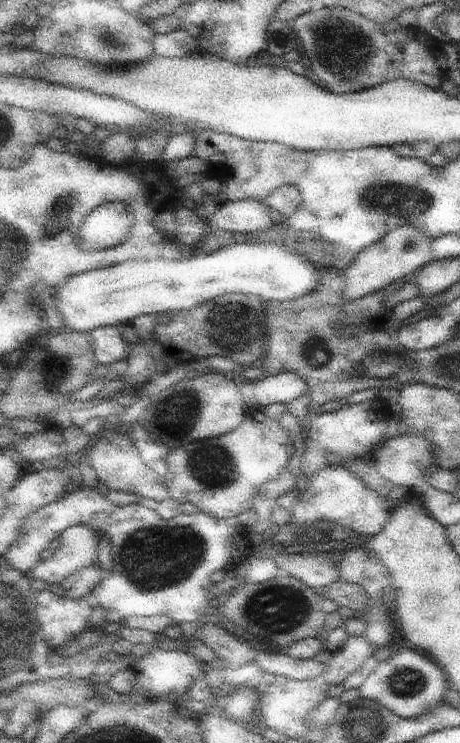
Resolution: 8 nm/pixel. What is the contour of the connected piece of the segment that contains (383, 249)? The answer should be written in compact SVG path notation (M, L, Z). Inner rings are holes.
M402 224L392 228L382 240L378 240L374 246L364 248L358 252L354 264L345 270L346 288L343 295L349 300L360 300L364 296L380 292L402 279L412 279L416 273L425 268L432 260L432 244L435 240L430 232L414 228L412 224Z

